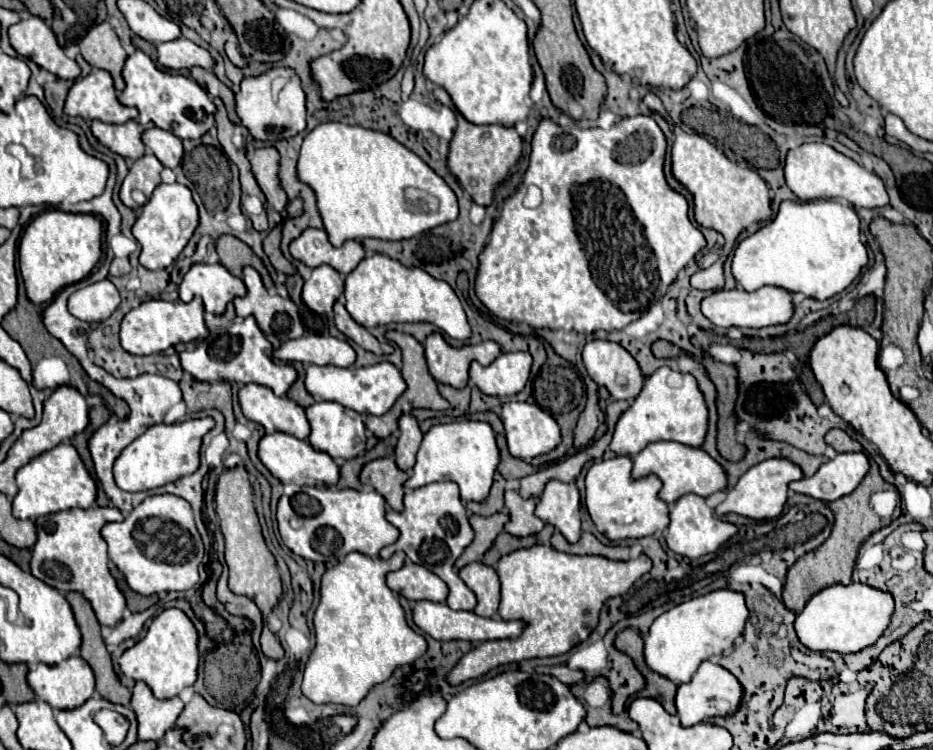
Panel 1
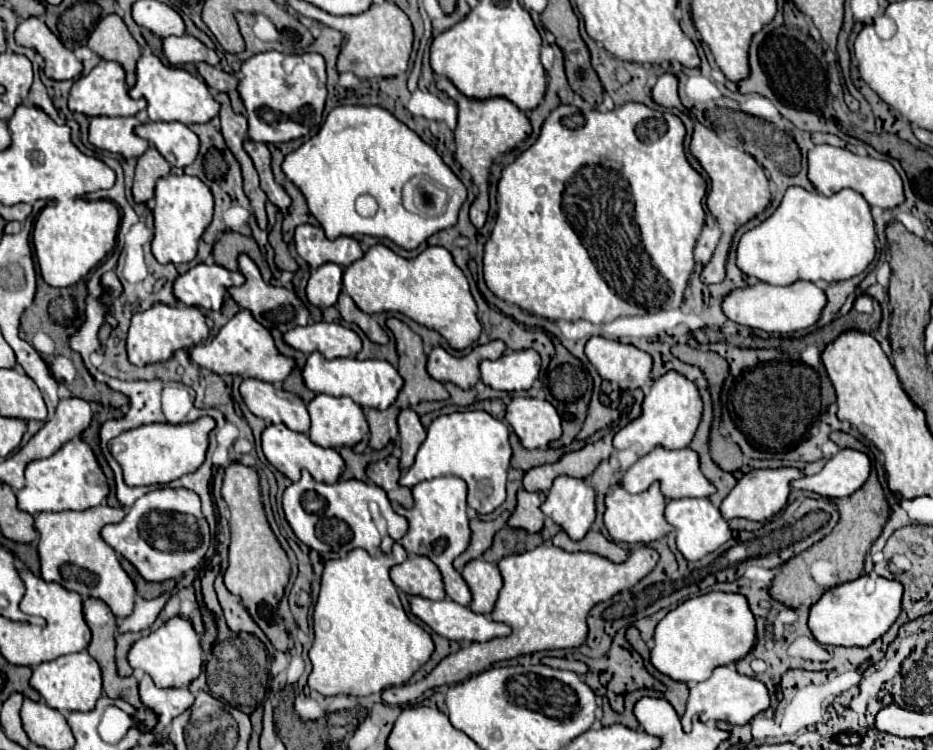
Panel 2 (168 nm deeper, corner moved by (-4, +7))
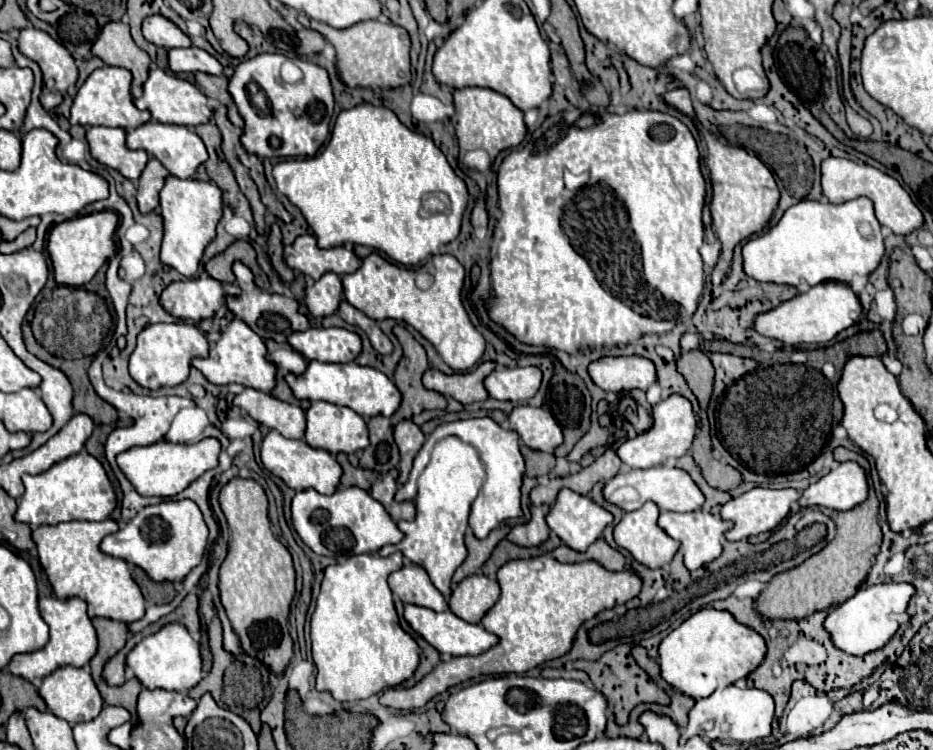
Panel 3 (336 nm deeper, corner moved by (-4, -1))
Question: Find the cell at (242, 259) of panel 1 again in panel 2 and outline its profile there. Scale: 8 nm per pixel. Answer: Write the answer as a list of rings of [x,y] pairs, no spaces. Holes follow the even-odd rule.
[[[232,230],[224,232],[222,238],[214,244],[214,262],[218,266],[224,266],[226,270],[238,270],[236,260],[238,260],[238,254],[242,254],[242,252],[248,254],[256,262],[256,266],[262,272],[262,278],[266,282],[270,282],[270,278],[272,278],[270,268],[268,268],[264,256],[260,254],[260,248],[258,248],[256,240],[250,238],[250,236],[242,236],[242,234],[232,232]]]

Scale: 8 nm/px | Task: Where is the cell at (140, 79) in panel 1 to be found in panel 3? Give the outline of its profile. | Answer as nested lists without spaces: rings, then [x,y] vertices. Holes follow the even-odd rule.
[[[152,64],[148,80],[144,82],[144,94],[136,100],[136,106],[140,110],[148,110],[152,114],[152,120],[162,124],[178,124],[194,128],[198,124],[206,124],[212,118],[212,110],[208,108],[208,98],[202,94],[202,90],[186,80],[180,80],[172,74],[166,74],[158,66]]]

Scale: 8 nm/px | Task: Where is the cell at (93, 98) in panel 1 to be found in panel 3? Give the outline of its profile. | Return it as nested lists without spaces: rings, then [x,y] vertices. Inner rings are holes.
[[[102,66],[94,70],[88,80],[80,86],[72,112],[70,112],[70,124],[82,124],[82,126],[118,126],[124,130],[138,128],[146,124],[151,119],[151,114],[147,110],[138,110],[132,102],[130,94],[130,82],[132,74],[126,68],[112,68],[112,66]]]

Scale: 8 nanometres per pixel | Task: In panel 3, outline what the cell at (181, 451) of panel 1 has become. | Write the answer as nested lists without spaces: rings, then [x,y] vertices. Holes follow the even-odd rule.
[[[204,438],[196,444],[174,444],[168,440],[154,442],[150,446],[134,446],[116,456],[116,462],[130,484],[140,496],[176,496],[190,486],[206,470],[218,466],[220,442],[216,438]]]

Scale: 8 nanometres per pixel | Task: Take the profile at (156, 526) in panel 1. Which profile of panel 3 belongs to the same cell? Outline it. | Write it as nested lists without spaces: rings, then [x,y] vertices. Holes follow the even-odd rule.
[[[164,500],[142,508],[124,528],[106,536],[100,550],[142,568],[154,582],[182,580],[196,568],[208,544],[208,528],[202,512],[192,500]]]

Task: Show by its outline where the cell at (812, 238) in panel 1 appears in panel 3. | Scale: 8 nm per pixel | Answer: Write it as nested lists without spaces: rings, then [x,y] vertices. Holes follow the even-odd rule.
[[[866,196],[842,204],[804,198],[798,204],[790,206],[776,226],[772,226],[766,234],[748,240],[742,248],[746,276],[758,282],[774,282],[786,286],[798,286],[802,282],[806,282],[808,286],[818,286],[822,282],[848,284],[854,276],[872,274],[880,264],[882,254],[884,254],[884,238],[880,234],[880,224],[874,216],[874,206]]]

